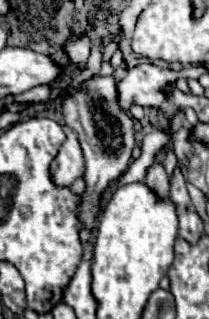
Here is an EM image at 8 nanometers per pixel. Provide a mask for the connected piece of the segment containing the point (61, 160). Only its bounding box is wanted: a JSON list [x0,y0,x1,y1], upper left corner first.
[50,128,84,186]

